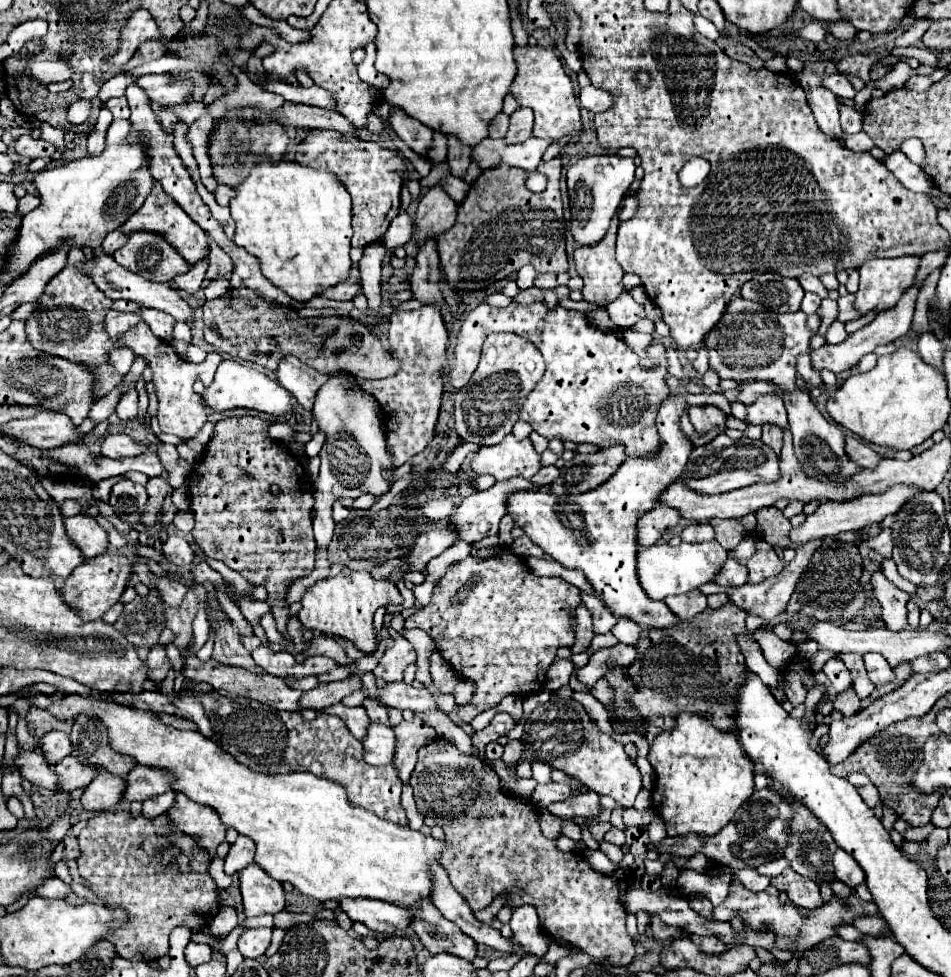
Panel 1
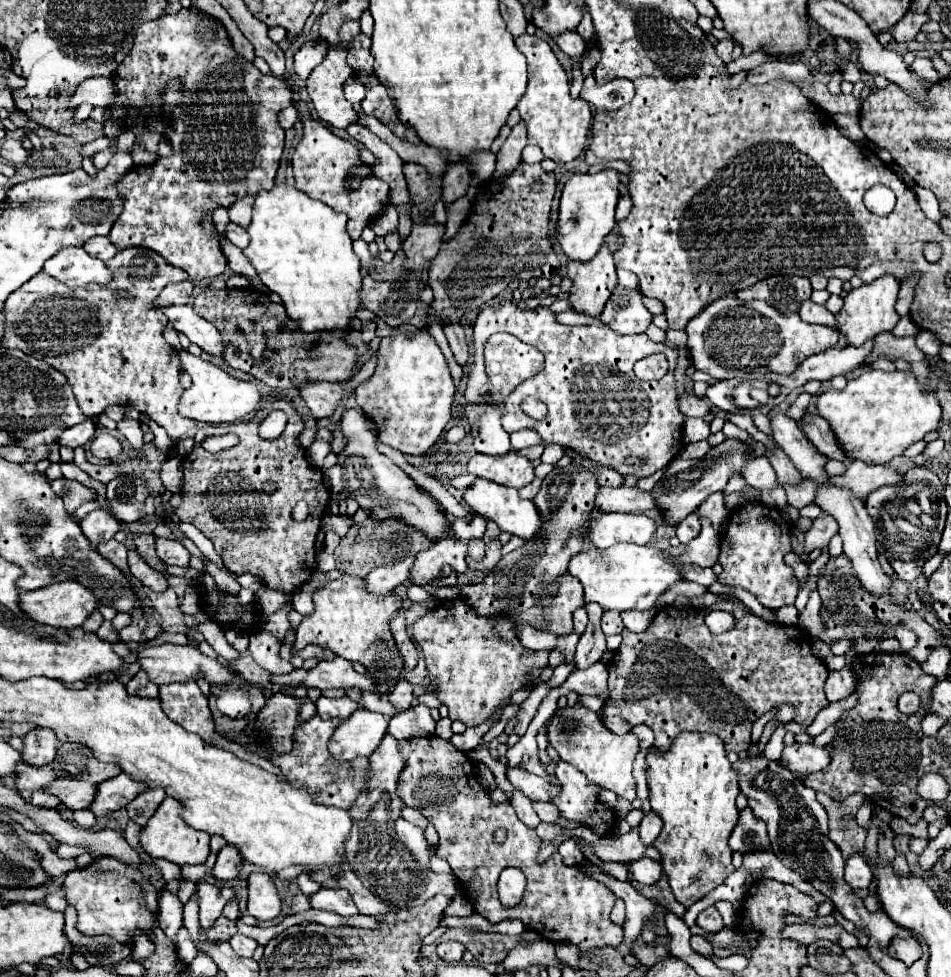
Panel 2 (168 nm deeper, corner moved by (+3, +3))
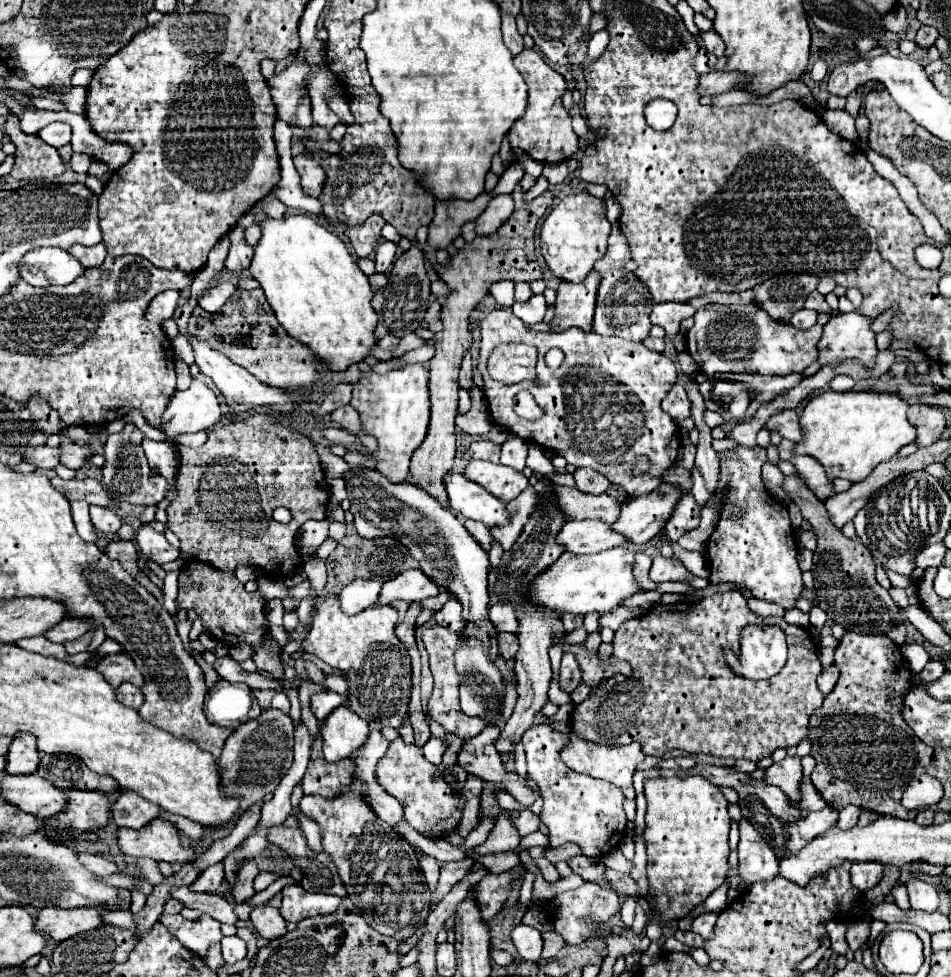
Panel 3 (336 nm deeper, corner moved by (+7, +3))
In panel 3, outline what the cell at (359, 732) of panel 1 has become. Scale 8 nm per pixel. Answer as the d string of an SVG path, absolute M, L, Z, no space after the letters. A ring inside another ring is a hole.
M320 691L320 693L314 693L310 699L312 713L318 717L318 721L324 721L336 707L340 707L344 703L346 703L346 697L334 693L334 691Z

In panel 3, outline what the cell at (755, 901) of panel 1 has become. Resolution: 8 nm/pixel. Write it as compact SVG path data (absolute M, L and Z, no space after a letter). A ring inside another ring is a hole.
M702 913L702 915L698 915L694 919L692 931L702 935L704 939L710 939L710 937L714 937L714 923L716 923L716 919L718 919L718 913Z

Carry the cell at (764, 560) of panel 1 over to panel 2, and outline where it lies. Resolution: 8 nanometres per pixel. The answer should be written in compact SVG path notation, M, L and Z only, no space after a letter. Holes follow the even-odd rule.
M754 501L754 505L746 505L746 509L738 509L738 513L732 513L724 535L720 537L722 573L718 575L718 581L744 587L764 607L770 609L794 605L800 587L792 567L788 567L784 561L784 555L792 551L790 525L792 523L778 509L766 507L760 501Z

